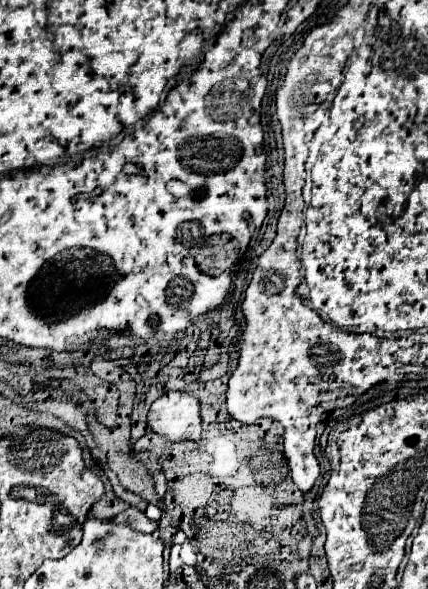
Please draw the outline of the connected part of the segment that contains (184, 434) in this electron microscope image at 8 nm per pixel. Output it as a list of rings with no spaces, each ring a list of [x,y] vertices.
[[[167,392],[157,398],[149,410],[149,426],[153,432],[179,442],[201,438],[199,400],[187,392]]]

